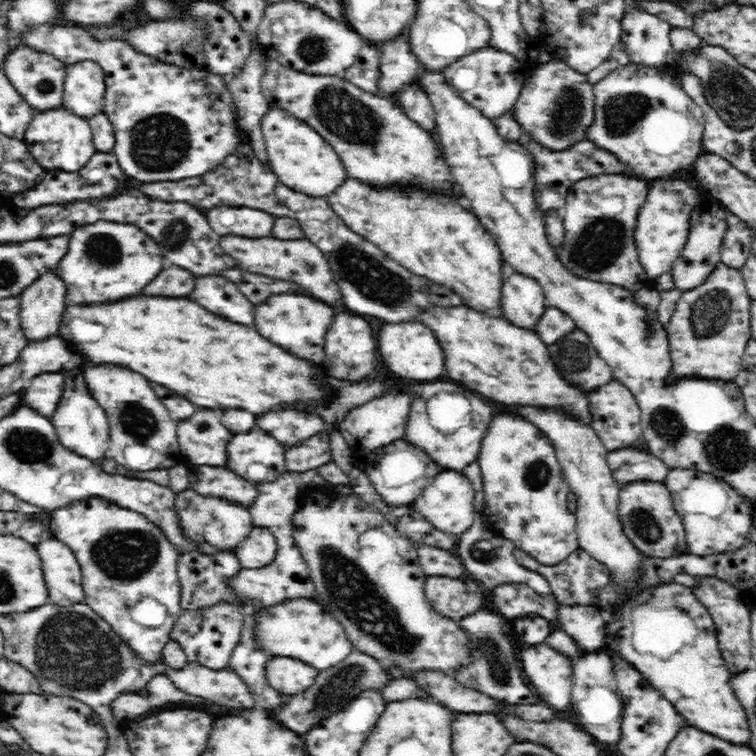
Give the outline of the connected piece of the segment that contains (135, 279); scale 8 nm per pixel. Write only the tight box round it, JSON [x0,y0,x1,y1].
[57,221,164,302]

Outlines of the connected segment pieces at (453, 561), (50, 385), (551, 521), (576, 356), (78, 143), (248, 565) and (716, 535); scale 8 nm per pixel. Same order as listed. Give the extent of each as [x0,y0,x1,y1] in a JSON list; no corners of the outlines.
[[418,544,462,576],[21,372,64,417],[476,414,579,566],[547,327,614,392],[23,107,98,173],[233,527,276,570],[664,468,754,555]]

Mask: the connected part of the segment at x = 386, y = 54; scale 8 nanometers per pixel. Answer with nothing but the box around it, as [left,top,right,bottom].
[376,34,421,97]

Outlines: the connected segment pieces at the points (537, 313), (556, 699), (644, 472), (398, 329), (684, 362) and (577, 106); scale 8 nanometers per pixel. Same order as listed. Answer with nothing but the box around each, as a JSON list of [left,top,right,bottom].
[[504,274,547,329],[522,642,572,710],[605,446,666,484],[380,322,448,382],[666,263,753,381],[514,59,595,150]]

